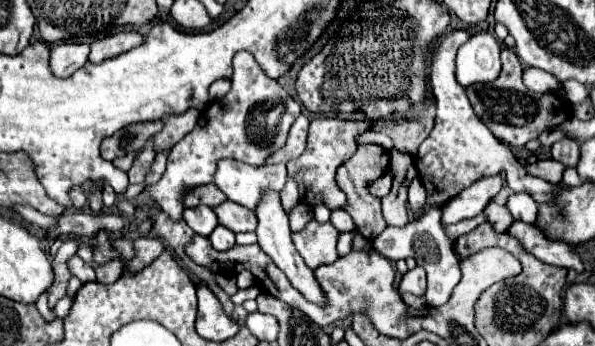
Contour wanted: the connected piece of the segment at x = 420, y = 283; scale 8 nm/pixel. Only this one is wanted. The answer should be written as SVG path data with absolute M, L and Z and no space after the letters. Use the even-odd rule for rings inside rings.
M415 267L409 269L401 283L399 283L399 293L411 293L411 295L425 295L427 289L427 279L425 279L425 269L423 267Z

